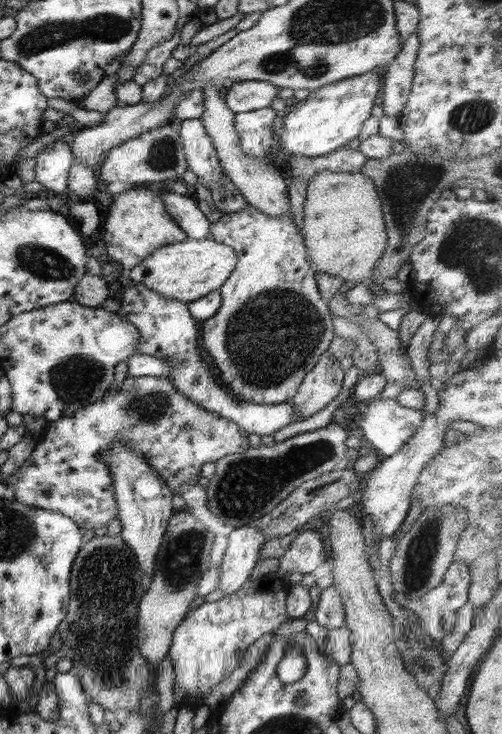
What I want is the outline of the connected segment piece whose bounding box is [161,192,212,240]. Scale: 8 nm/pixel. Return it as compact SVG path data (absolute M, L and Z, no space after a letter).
M163 193L167 214L182 228L187 238L193 240L208 239L212 224L198 207L197 199L189 194Z

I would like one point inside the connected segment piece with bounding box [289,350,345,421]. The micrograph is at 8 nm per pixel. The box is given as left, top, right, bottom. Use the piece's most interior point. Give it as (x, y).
(322, 384)

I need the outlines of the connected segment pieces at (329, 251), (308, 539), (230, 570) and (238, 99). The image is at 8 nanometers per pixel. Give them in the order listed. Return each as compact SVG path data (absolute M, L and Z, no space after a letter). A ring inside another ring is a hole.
M320 171L308 181L303 205L304 246L316 272L338 276L343 284L365 283L373 294L382 294L382 287L374 283L373 270L384 256L388 236L375 182L362 172Z
M314 528L308 529L297 535L280 557L276 574L282 577L284 573L313 573L316 568L327 563L326 556L322 535Z
M256 525L236 527L228 536L228 546L222 562L222 577L216 590L224 591L224 597L240 590L257 565L258 554L265 536Z
M236 81L226 94L226 104L235 113L270 107L280 88L269 82Z

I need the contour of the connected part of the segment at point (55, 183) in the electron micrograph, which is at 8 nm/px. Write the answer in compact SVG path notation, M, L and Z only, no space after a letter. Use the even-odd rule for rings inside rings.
M58 141L52 148L46 147L35 158L35 181L52 192L68 191L67 180L73 159L70 141Z

